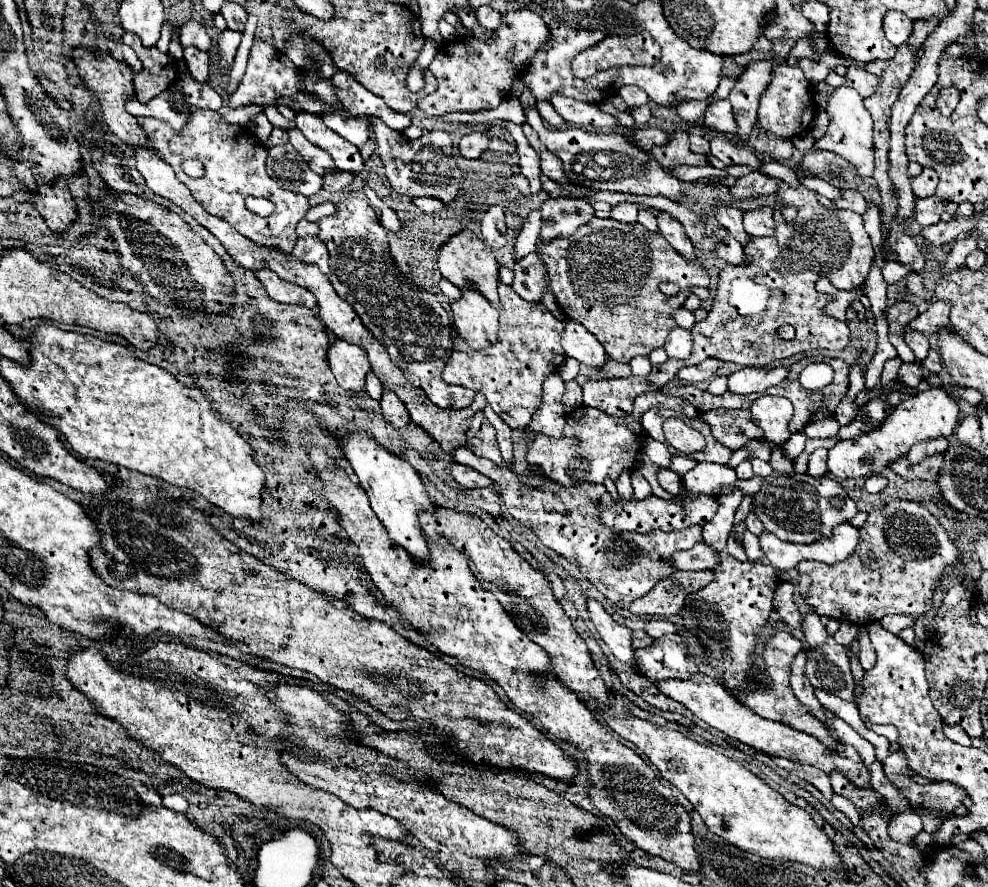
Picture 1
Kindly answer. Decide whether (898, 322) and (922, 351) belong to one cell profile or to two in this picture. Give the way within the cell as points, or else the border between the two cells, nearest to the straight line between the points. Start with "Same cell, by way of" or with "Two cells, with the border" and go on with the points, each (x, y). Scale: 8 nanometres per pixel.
Two cells, with the border (908, 328), (905, 331), (904, 340), (906, 341), (906, 344), (912, 349), (912, 352), (916, 357), (916, 361)

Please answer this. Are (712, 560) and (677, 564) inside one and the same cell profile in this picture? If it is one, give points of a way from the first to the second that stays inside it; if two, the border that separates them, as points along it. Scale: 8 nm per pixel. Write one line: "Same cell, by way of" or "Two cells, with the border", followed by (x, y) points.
Same cell, by way of (695, 565)

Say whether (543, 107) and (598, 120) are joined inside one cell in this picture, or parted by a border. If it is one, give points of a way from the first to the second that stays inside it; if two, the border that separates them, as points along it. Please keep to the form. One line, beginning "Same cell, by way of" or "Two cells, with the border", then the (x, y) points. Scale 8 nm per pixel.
Two cells, with the border (549, 101), (550, 104), (552, 104), (552, 106), (554, 107), (554, 110), (556, 110), (556, 112), (565, 121)

